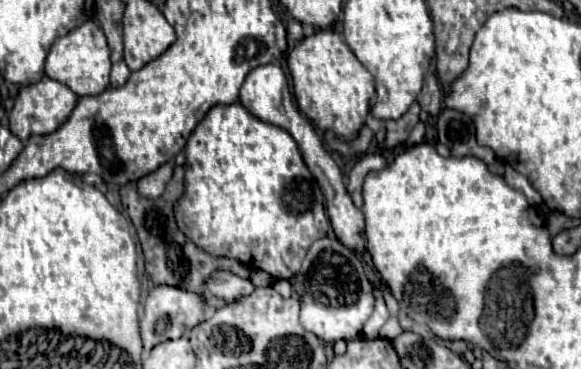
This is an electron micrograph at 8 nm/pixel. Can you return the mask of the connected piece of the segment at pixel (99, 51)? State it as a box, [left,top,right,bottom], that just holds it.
[46,18,110,96]

